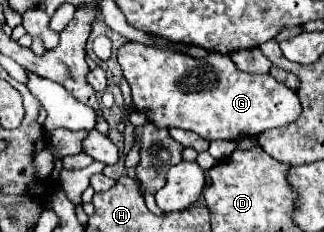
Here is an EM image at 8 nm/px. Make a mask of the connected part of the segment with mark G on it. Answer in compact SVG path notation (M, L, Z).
M128 41L126 45L118 49L118 63L130 85L132 101L136 109L144 113L150 123L154 123L156 127L164 127L164 129L176 127L184 131L194 131L206 141L214 141L214 139L238 141L244 137L256 137L268 129L294 123L302 113L296 91L274 81L272 75L246 75L238 71L228 55L208 53L204 59L194 59L194 57L180 55L174 51L164 51L164 49L144 45L144 43Z

